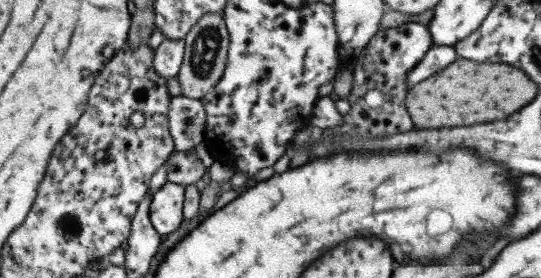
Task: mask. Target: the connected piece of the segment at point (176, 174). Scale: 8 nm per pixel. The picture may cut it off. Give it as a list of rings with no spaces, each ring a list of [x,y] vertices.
[[[190,150],[172,152],[163,164],[169,182],[178,185],[194,184],[206,173],[206,167]]]

